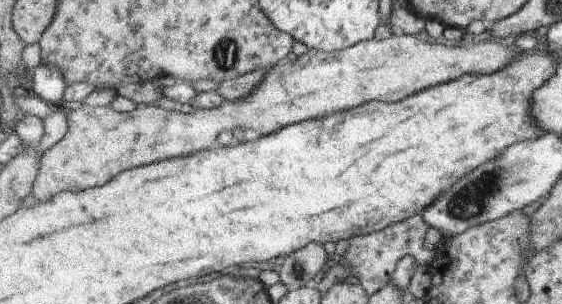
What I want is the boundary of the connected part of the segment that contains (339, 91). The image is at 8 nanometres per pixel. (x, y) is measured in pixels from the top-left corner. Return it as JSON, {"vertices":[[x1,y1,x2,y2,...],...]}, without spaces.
{"vertices":[[397,29,392,37,388,39,375,39,364,40,356,45,350,46,349,48,343,50,336,50,335,52,323,52,317,49,308,49,307,52,303,54,292,57,289,60,282,61,265,71,265,80,261,83,260,88,254,91,253,95,246,96,244,100,230,101,225,100,219,106,213,108,194,108,188,113,186,111,170,110,164,109,164,107,158,107,156,105,146,106,144,109,134,109,129,112,118,112,112,106,89,106,87,103,84,104,80,109,74,110,68,115,68,129,64,137,54,144,50,149,44,152,44,159,41,161,41,168,39,169,36,181,33,185,34,197,39,202,47,202,53,199,54,196,58,196,64,191,84,191,84,189,94,189,94,187,102,187,106,183,110,183,118,173,126,171,126,169,134,169,134,167,147,166,156,162,161,162,164,160,171,160,176,158,183,158,186,156,191,156,197,154,198,152,203,152,206,150,211,150,212,148,218,146,218,138,223,131,232,131,239,127,247,135,256,135,258,137,269,136,270,134,280,131,282,128,292,124,299,124,303,121,308,121,312,119,322,119,330,113,338,113,338,111,351,110,364,104,370,102,388,102,390,104,401,102,407,97,418,93,419,91,440,85,441,83,448,83,462,76,467,76,468,74,491,74,501,70,502,67,508,64,513,64,514,60,517,60,523,51,520,51,513,44,509,47,504,47,502,43,494,43,494,41,478,41,476,38,467,38,460,43,447,43,446,45,441,43,434,43,433,41,422,41,417,35,406,35,402,33,401,30]]}

